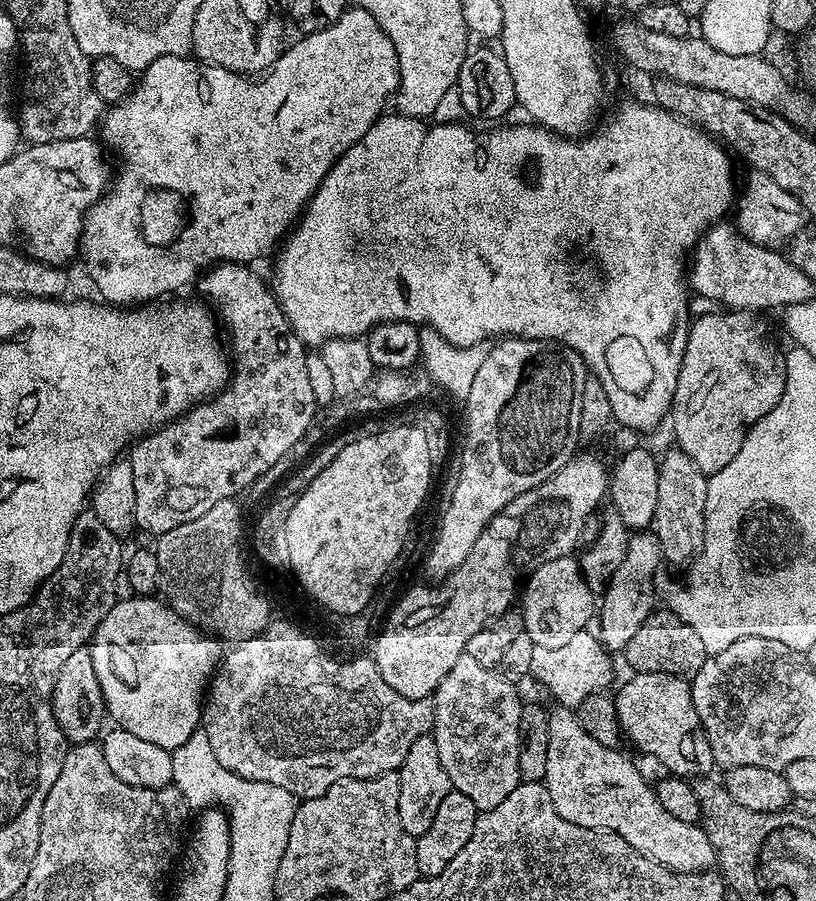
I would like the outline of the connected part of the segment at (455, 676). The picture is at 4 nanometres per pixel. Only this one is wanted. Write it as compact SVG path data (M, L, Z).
M465 654L454 662L450 674L442 678L434 693L432 727L438 758L453 789L466 794L480 812L498 806L522 782L518 770L521 738L518 718L522 699L516 688L513 681L490 674L490 670Z

